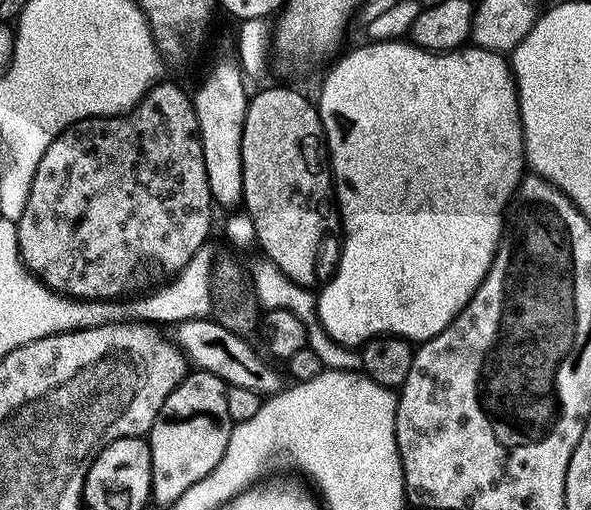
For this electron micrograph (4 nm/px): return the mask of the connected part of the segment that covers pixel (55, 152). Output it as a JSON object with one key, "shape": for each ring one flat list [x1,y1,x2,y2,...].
{"shape":[[159,82,152,85,142,95,142,101,129,112,120,116,93,116,87,120,68,126,44,150,40,162,34,171,32,186,28,190,28,198,24,202,24,214,16,221,18,225,18,249,26,269,41,280,47,288,57,292,59,296,69,296,76,300,116,300,127,295,129,288,138,284,138,271,142,264,151,264,162,272,177,274,200,249,207,247,206,239,210,236,210,187,208,186,208,170,204,170,204,150,202,139,198,133,198,119,194,109,194,101,189,91,185,92,178,84]]}

